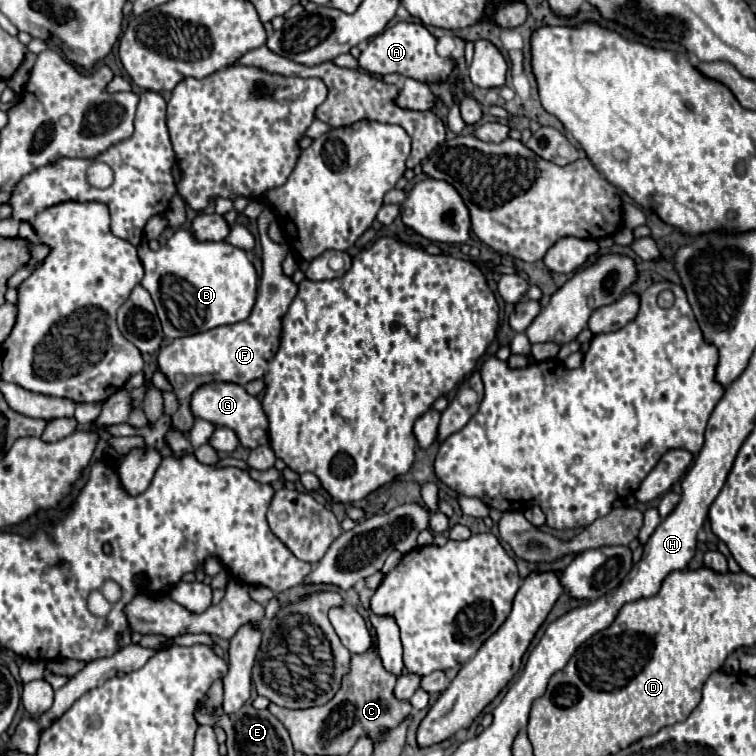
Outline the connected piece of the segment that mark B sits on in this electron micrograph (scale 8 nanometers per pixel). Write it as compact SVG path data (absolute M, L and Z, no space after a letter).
M177 230L159 250L139 244L145 276L143 288L151 294L167 338L191 336L217 326L235 324L249 316L255 304L257 270L241 248L227 242L197 242L189 230Z

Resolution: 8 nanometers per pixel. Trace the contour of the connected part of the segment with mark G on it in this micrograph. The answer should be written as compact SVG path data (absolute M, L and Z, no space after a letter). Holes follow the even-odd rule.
M209 382L209 384L203 384L199 386L193 394L191 394L191 412L193 416L197 418L203 418L215 426L227 426L231 430L237 432L239 436L239 442L245 446L245 448L257 448L257 446L263 446L263 444L269 444L269 424L267 424L267 416L261 408L261 402L247 394L247 390L239 384L231 384L231 382ZM255 430L261 430L257 436L253 434Z

